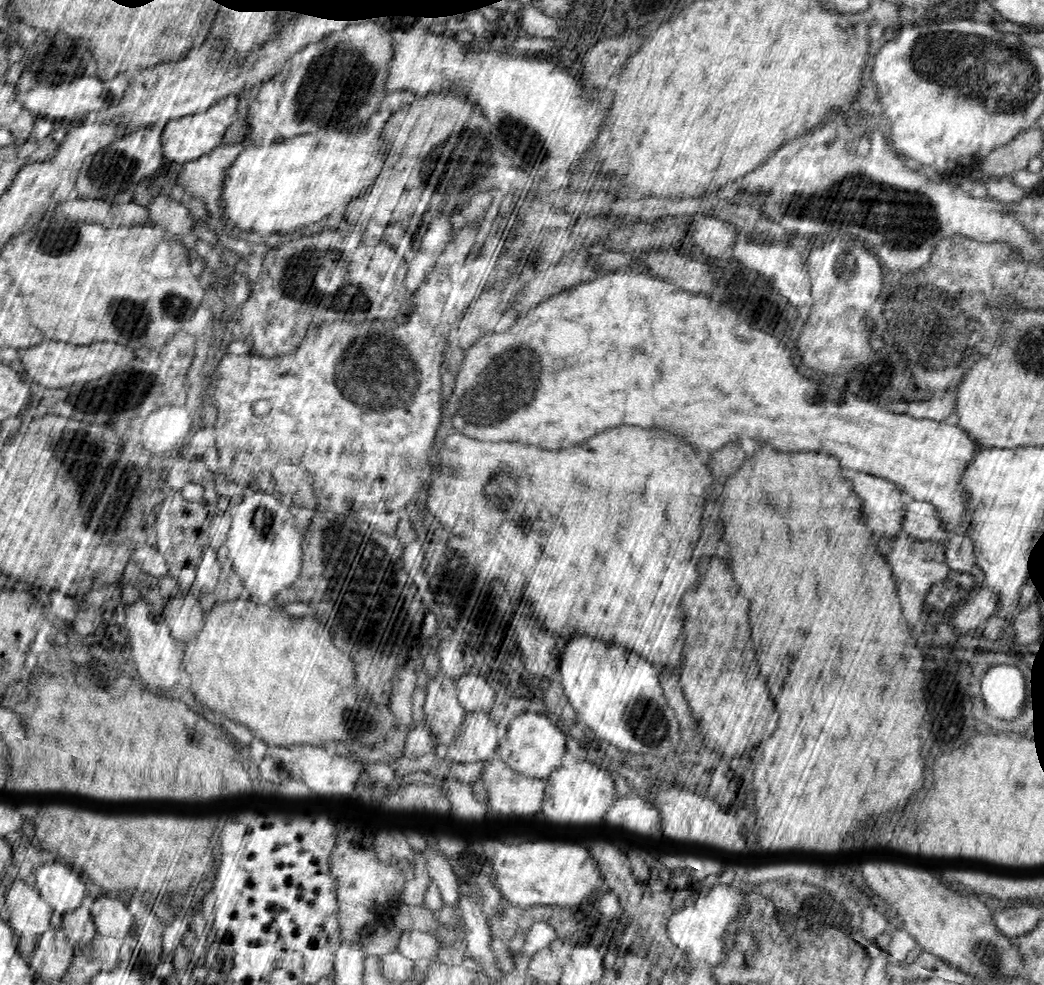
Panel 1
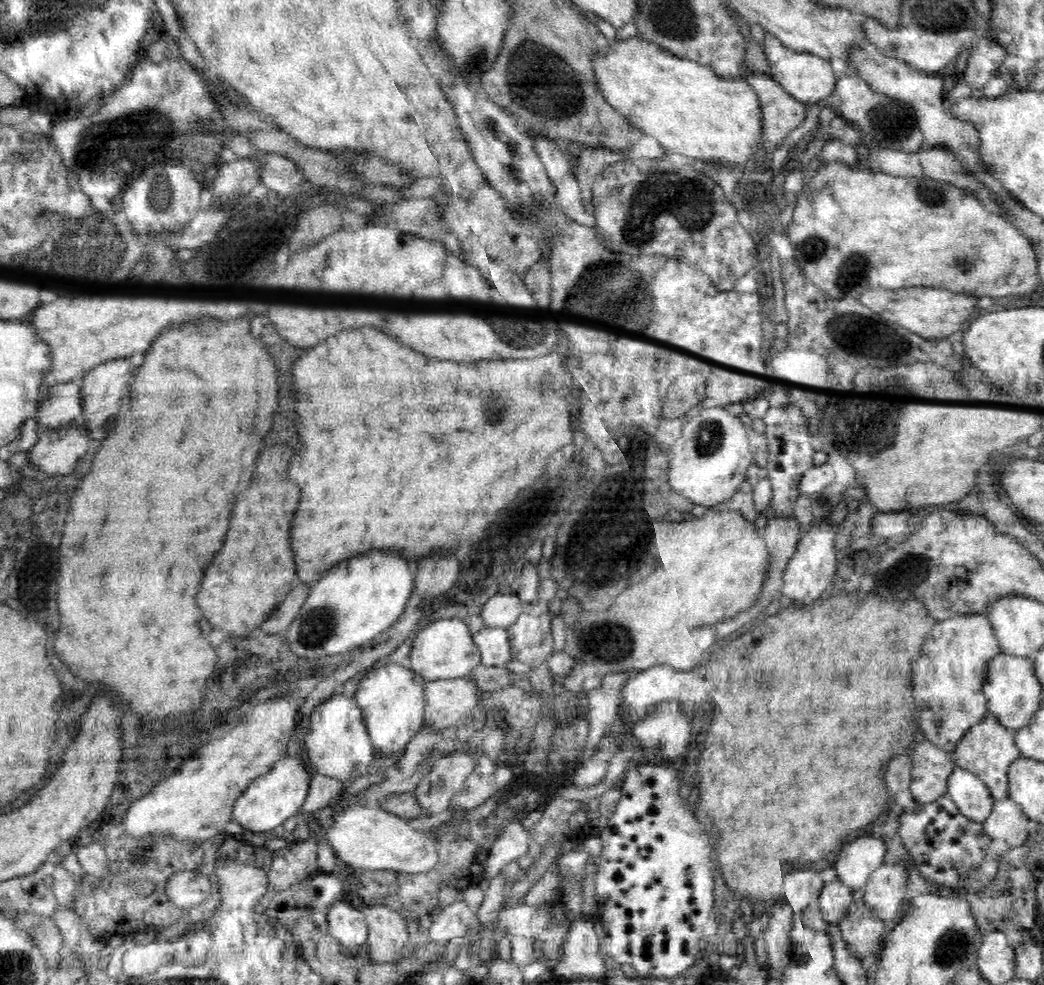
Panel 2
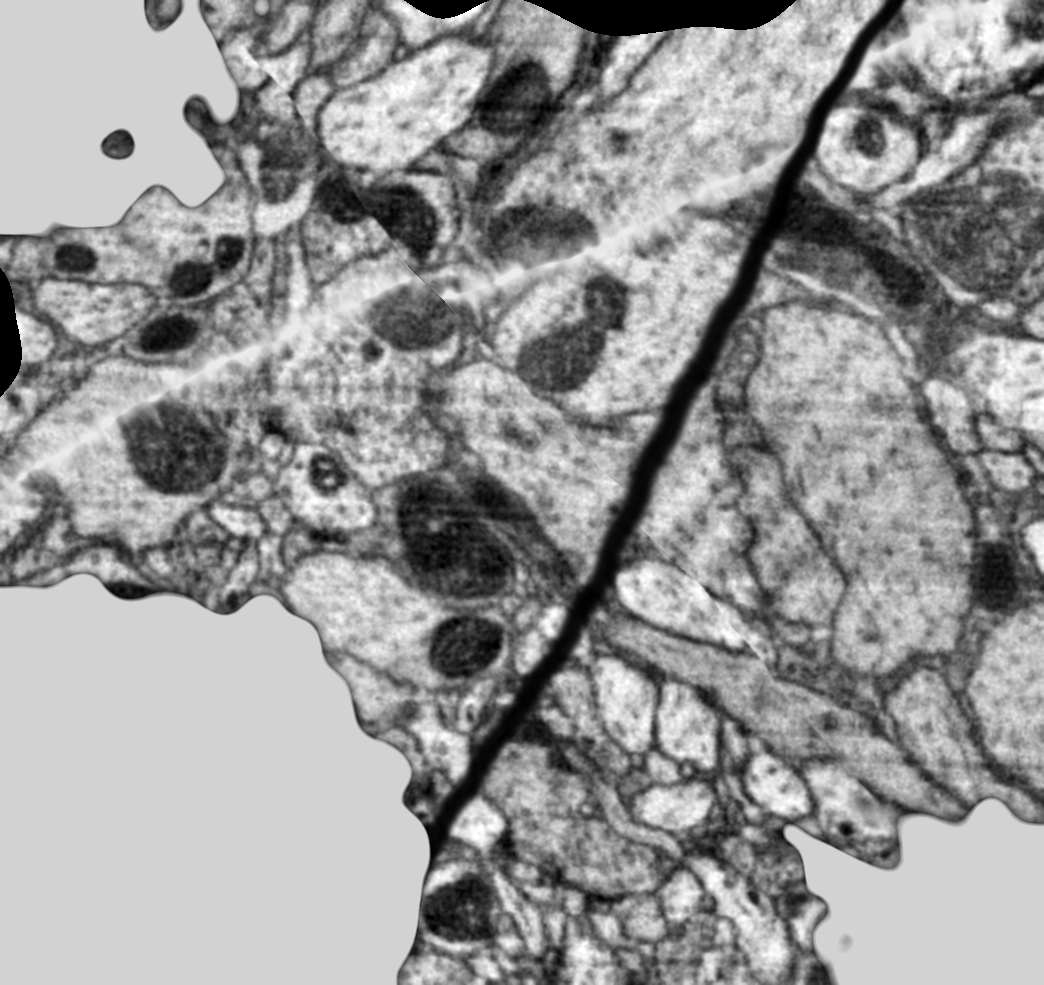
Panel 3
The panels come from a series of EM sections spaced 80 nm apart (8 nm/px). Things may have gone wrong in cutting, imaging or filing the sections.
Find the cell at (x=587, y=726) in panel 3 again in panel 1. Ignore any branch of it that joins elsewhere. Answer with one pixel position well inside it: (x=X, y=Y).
(x=507, y=794)

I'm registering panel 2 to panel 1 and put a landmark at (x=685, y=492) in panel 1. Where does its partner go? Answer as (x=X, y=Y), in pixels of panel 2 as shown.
(x=309, y=383)

